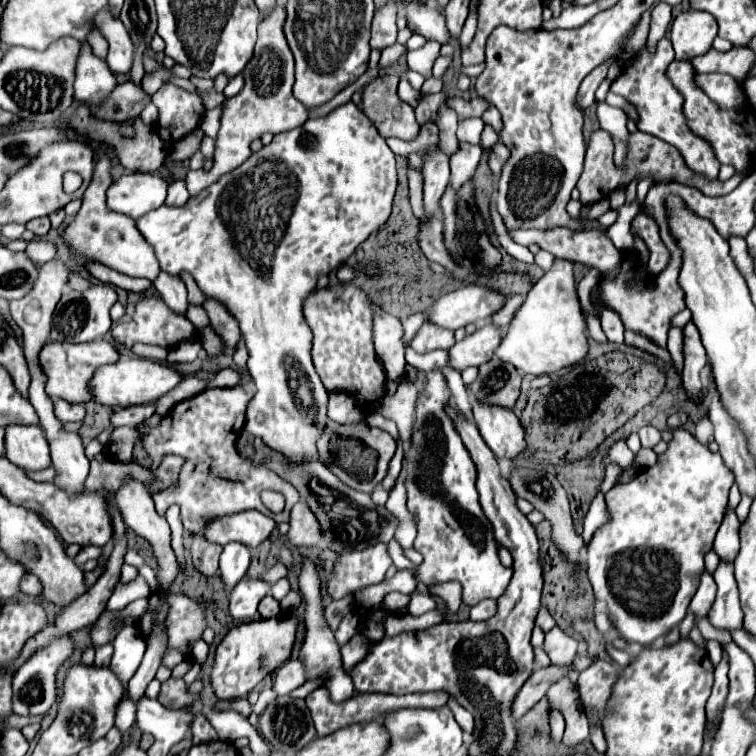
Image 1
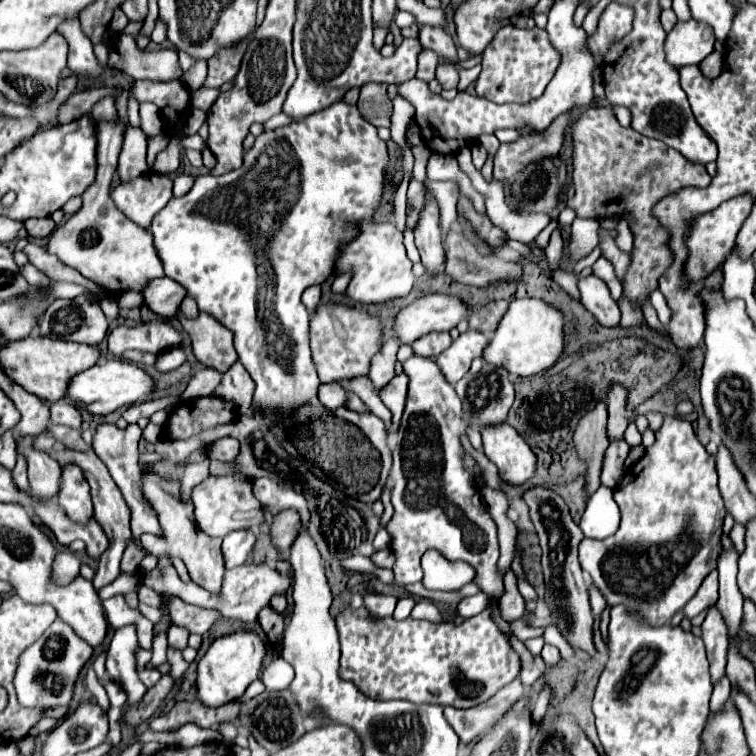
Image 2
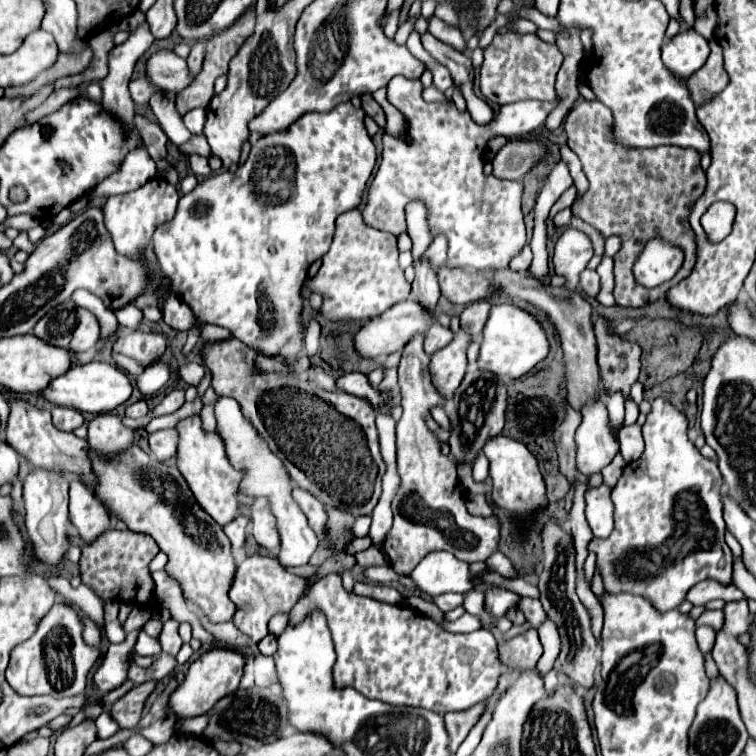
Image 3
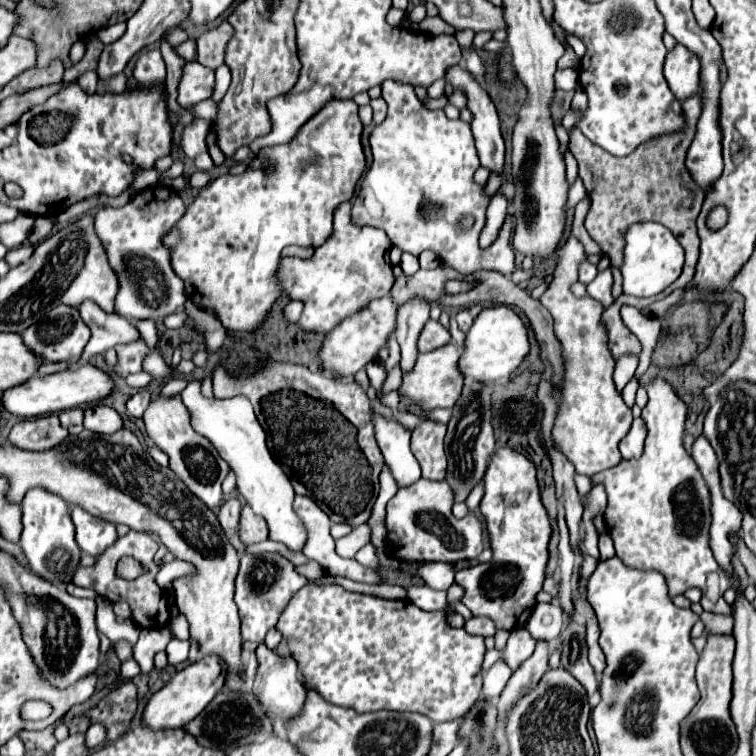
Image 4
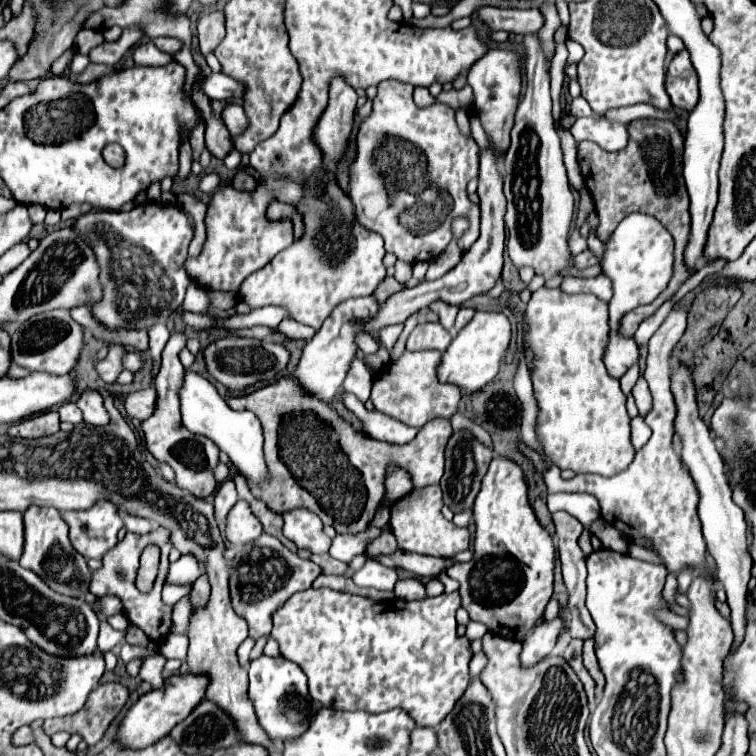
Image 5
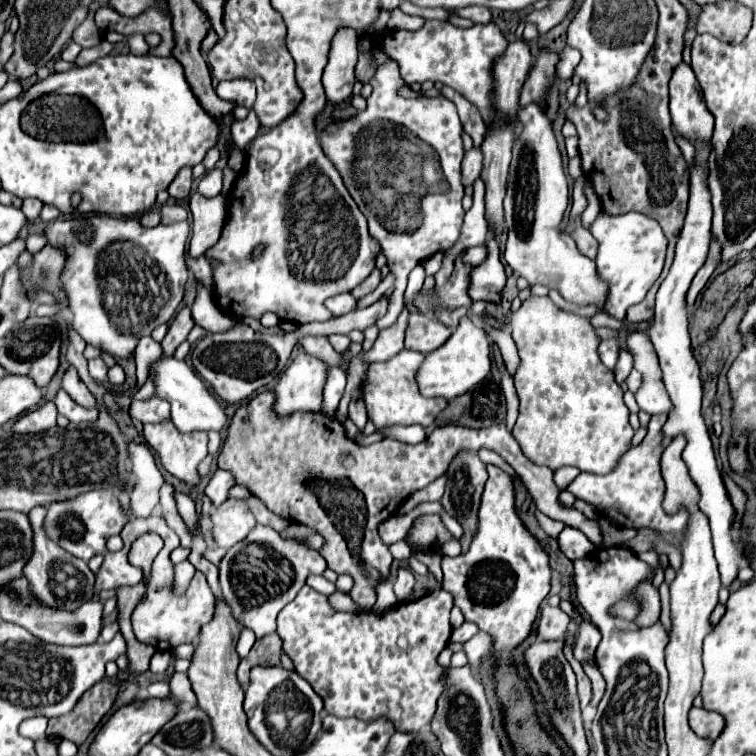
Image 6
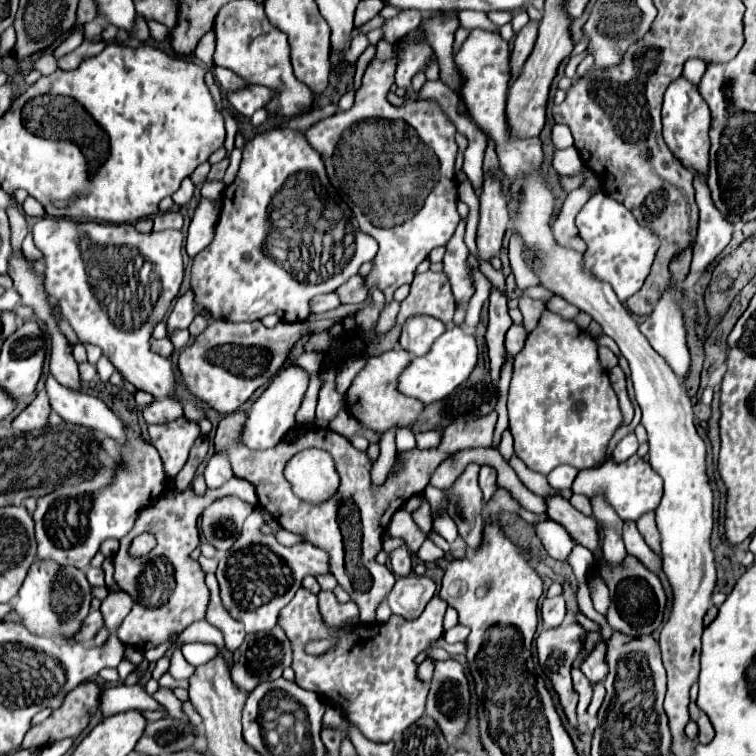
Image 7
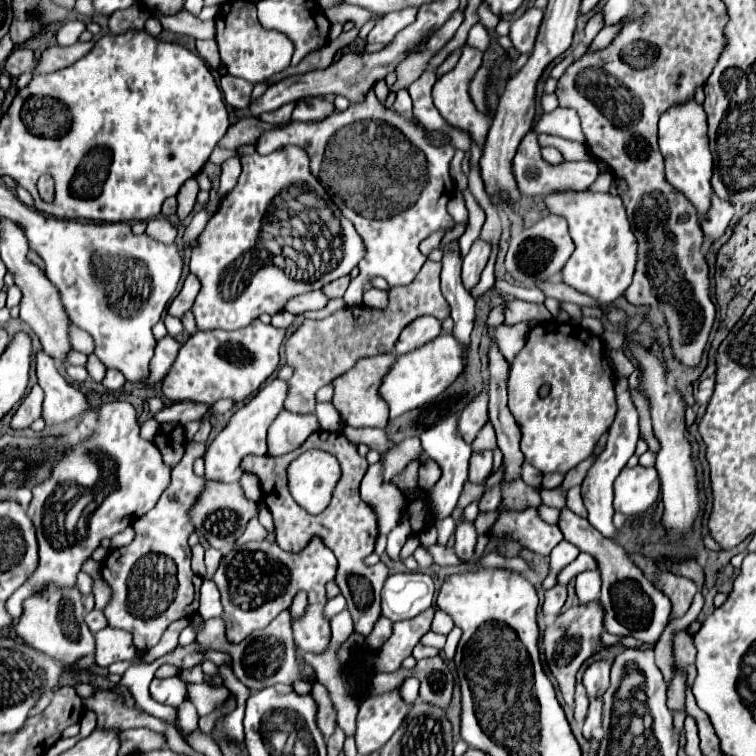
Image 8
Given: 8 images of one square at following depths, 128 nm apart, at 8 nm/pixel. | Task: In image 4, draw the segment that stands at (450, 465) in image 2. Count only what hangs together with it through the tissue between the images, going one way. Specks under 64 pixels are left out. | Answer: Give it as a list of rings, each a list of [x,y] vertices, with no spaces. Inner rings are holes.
[[[422,296],[410,298],[408,302],[400,304],[400,312],[396,320],[396,340],[402,350],[400,368],[404,374],[408,374],[412,366],[416,364],[418,338],[420,338],[422,328],[430,320],[430,308],[432,308],[432,302]],[[420,478],[418,482],[400,488],[386,506],[388,544],[396,548],[394,556],[404,562],[460,562],[478,558],[484,550],[484,524],[474,514],[456,518],[452,514],[454,494],[446,480],[434,482]]]

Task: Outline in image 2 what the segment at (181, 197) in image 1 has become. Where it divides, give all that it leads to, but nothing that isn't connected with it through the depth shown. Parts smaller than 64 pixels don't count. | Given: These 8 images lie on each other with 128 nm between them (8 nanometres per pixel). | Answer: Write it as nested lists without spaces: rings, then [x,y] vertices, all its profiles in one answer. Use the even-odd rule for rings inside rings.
[[[180,174],[180,176],[174,180],[174,196],[184,196],[184,194],[188,194],[190,188],[192,188],[192,184],[194,184],[194,178],[190,178],[190,176],[186,176],[186,174]]]

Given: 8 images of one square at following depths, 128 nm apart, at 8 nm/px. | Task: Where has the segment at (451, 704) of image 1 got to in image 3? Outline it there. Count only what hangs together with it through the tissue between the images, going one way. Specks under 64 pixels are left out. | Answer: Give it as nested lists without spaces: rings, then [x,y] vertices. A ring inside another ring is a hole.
[[[480,702],[468,710],[460,710],[460,712],[446,712],[444,720],[446,720],[446,728],[448,728],[448,736],[450,736],[450,748],[452,752],[458,750],[458,746],[464,742],[464,738],[468,736],[468,732],[472,730],[472,726],[480,720],[480,716],[486,710],[486,702]]]

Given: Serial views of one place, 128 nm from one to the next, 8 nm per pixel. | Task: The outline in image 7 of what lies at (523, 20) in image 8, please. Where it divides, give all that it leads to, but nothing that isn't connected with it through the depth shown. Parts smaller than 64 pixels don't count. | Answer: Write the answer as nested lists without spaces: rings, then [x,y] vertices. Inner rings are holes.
[[[528,22],[528,24],[516,34],[514,50],[512,50],[512,54],[510,54],[510,82],[514,82],[514,80],[520,76],[520,70],[522,70],[524,62],[528,60],[532,48],[534,48],[536,36],[538,36],[538,24],[536,24],[536,22]]]

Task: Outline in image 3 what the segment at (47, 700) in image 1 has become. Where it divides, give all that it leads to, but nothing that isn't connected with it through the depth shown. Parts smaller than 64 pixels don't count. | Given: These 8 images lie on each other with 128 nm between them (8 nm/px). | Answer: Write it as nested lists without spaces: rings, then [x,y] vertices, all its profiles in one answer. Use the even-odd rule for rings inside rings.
[[[58,598],[48,616],[44,616],[44,620],[40,622],[36,634],[12,650],[6,680],[20,696],[76,696],[84,692],[88,672],[98,656],[100,652],[82,640],[82,624],[80,616],[76,616],[76,610],[62,598]]]

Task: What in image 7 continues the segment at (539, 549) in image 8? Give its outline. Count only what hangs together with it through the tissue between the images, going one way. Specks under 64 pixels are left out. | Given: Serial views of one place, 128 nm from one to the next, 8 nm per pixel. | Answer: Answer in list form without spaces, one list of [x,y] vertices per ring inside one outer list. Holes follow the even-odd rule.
[[[546,520],[538,524],[536,534],[542,540],[546,552],[556,560],[568,560],[574,546],[578,546],[576,540],[572,540],[572,536],[564,530],[564,526],[560,526],[554,520]]]

